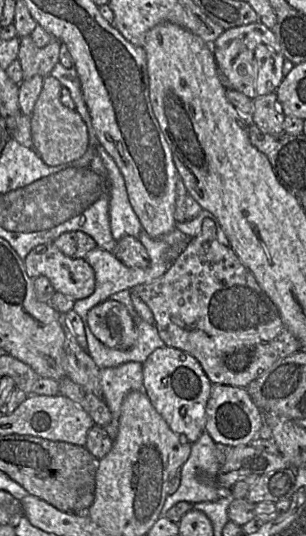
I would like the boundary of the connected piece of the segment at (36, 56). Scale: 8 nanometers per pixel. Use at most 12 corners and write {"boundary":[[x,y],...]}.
{"boundary":[[20,38],[23,79],[49,76],[59,63],[60,41],[38,47]]}

